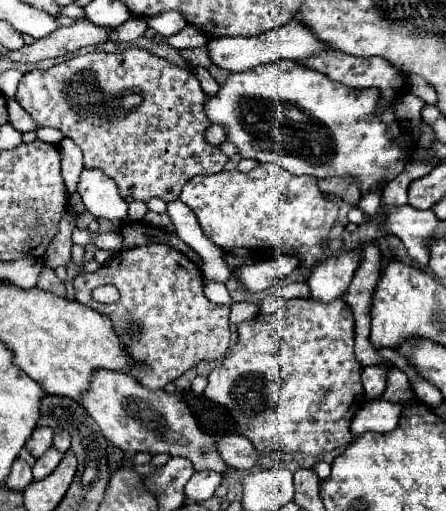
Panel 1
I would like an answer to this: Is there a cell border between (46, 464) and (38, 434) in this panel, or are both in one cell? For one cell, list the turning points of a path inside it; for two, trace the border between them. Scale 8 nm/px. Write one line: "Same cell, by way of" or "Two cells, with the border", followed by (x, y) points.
Two cells, with the border (36, 459), (40, 458), (43, 454), (45, 454), (45, 452), (47, 452), (47, 450), (49, 450), (49, 448), (52, 447)

